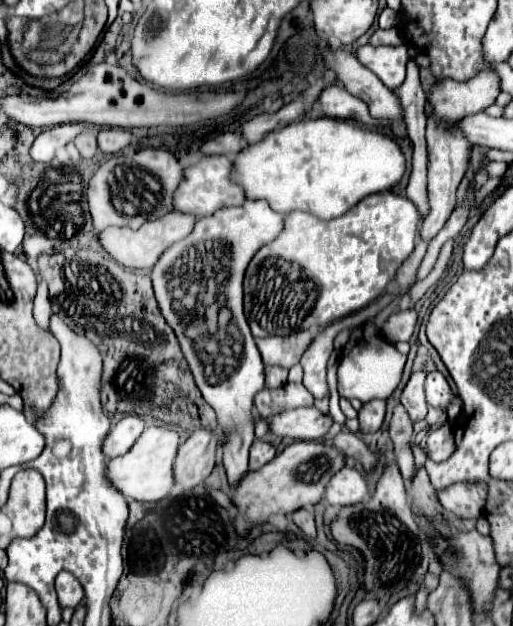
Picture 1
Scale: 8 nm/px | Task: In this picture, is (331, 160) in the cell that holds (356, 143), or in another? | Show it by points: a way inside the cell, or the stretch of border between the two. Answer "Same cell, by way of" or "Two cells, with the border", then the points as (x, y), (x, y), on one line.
Same cell, by way of (342, 147)

